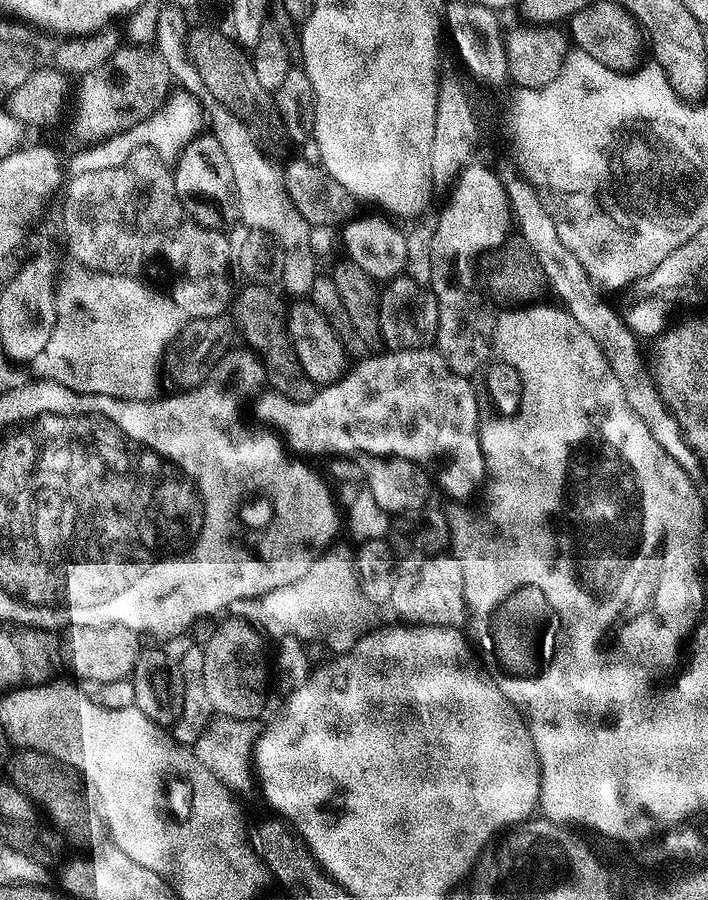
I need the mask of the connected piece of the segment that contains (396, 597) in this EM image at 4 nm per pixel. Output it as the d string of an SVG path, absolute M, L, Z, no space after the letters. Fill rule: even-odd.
M454 554L426 556L417 568L401 571L394 582L394 594L390 601L405 625L442 626L463 629L468 623L466 581L462 579L462 562Z

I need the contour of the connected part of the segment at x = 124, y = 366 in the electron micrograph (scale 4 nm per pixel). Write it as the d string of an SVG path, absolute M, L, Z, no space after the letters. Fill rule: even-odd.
M89 271L88 276L72 276L69 280L61 279L56 290L56 321L54 330L50 334L50 342L46 342L43 363L48 363L47 375L56 384L63 388L68 388L72 392L80 392L82 395L90 396L109 396L115 400L151 400L157 395L160 388L160 359L164 356L164 347L168 340L172 340L181 335L182 329L186 323L186 318L182 310L172 301L171 295L155 292L152 288L147 288L140 280L135 280L128 274L113 274L111 272L93 272Z

